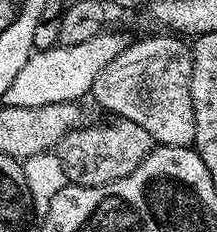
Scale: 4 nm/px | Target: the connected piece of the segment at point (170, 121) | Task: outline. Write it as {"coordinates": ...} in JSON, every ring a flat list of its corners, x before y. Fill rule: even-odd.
{"coordinates":[[166,32,159,33,159,35,159,38,142,38,139,42,131,41,127,45,126,50,120,52,120,56,116,56,116,60,112,60,112,64,108,64,108,68,104,68,104,72,100,72,100,76,96,76,92,98,95,98,110,113,110,116,127,118,128,120,132,120,132,124,140,124,140,128,144,128,144,132,148,132,148,136,152,136,157,145,193,147,194,137,196,136,196,116,192,108,192,92,190,91,190,73,192,72,192,64,194,63,192,50,187,43,186,46,182,43,185,41,181,37,171,36]]}

